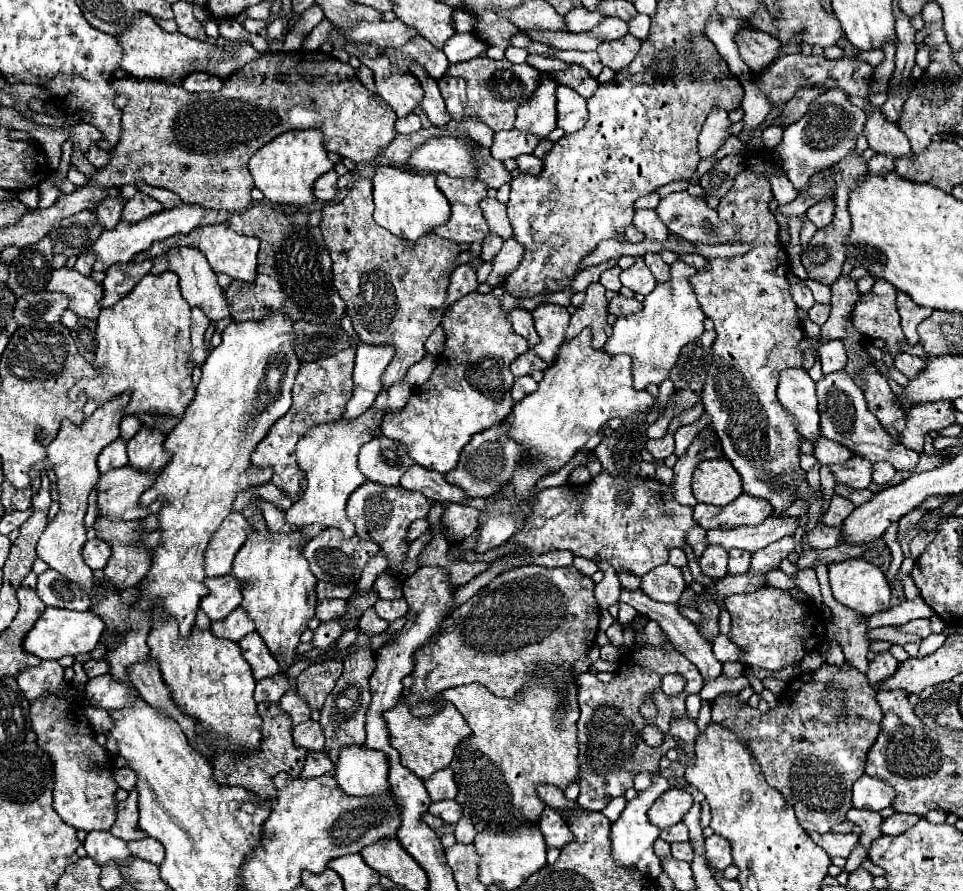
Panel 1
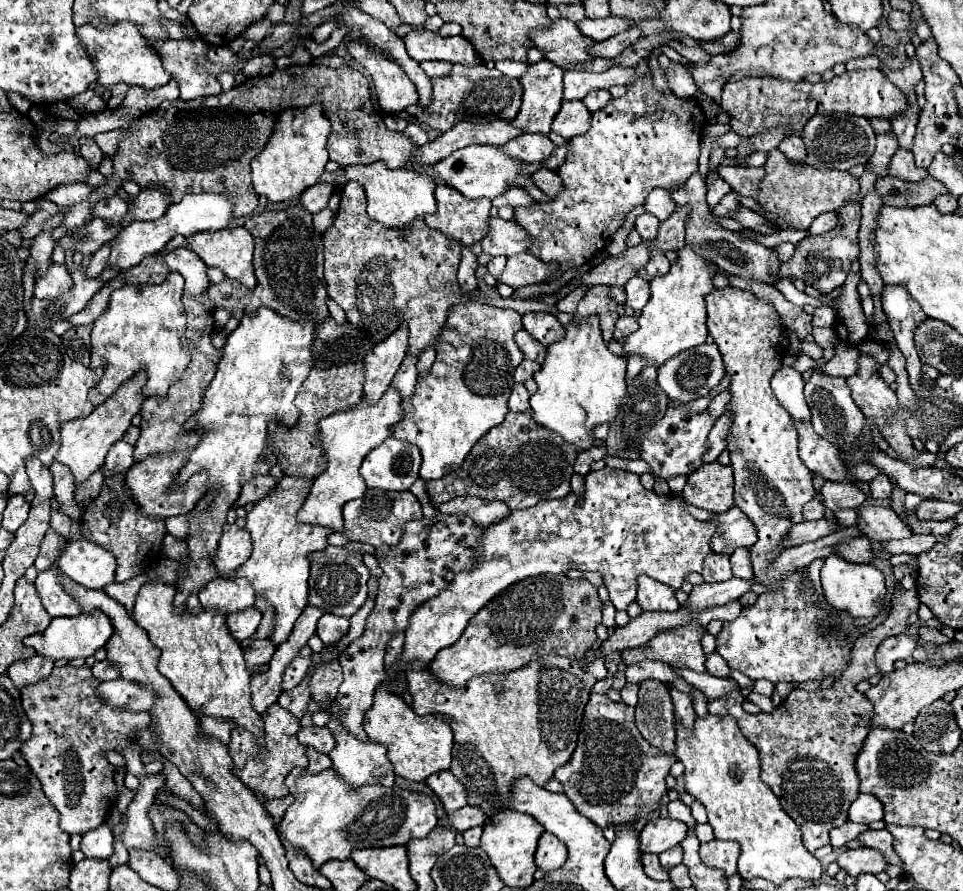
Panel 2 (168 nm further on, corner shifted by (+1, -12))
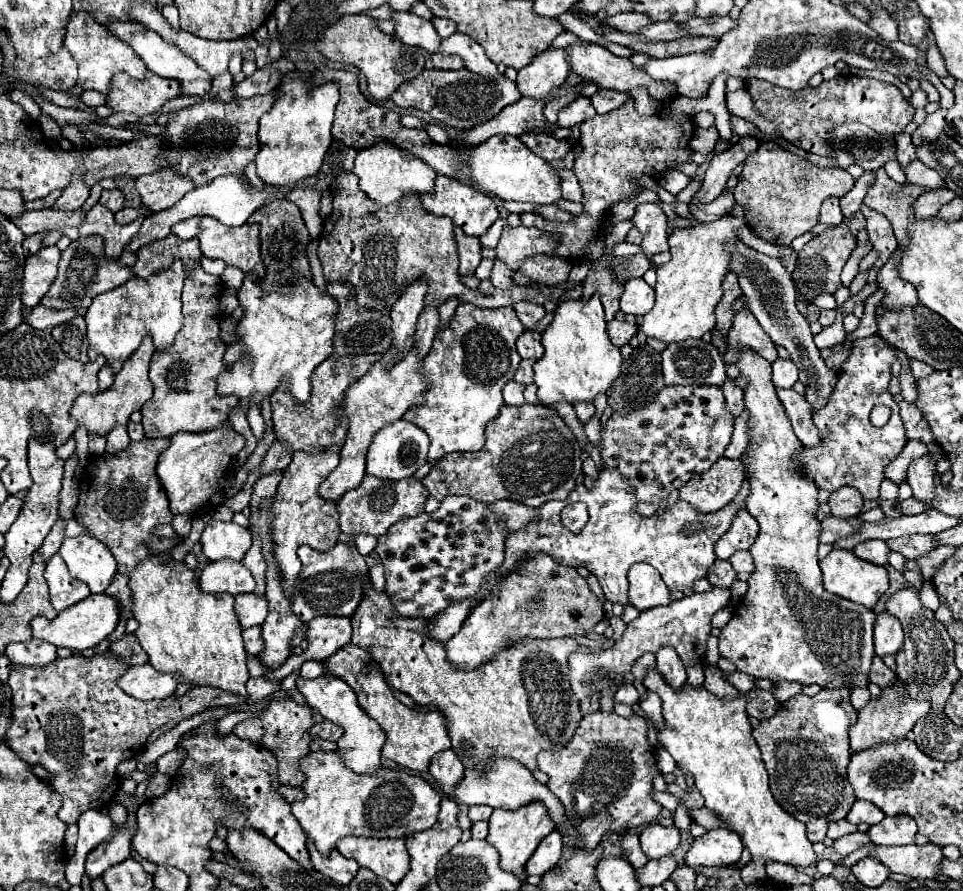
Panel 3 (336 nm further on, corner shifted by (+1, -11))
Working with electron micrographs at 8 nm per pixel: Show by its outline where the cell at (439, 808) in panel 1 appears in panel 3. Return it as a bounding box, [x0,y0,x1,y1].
[469,805,491,823]

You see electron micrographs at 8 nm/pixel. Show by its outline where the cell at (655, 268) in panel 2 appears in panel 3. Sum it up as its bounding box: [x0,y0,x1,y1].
[633,203,667,259]

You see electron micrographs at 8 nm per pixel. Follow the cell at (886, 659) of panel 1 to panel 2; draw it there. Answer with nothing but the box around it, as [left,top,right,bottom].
[875,626,917,674]

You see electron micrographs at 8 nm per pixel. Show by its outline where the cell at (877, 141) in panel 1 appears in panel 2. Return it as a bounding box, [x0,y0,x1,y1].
[887,148,927,182]

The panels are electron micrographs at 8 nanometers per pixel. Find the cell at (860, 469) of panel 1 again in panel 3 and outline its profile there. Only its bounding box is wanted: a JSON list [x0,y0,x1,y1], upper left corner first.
[829,487,863,519]

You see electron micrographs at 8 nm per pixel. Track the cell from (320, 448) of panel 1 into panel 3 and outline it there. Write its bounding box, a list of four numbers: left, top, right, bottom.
[319,345,427,499]

